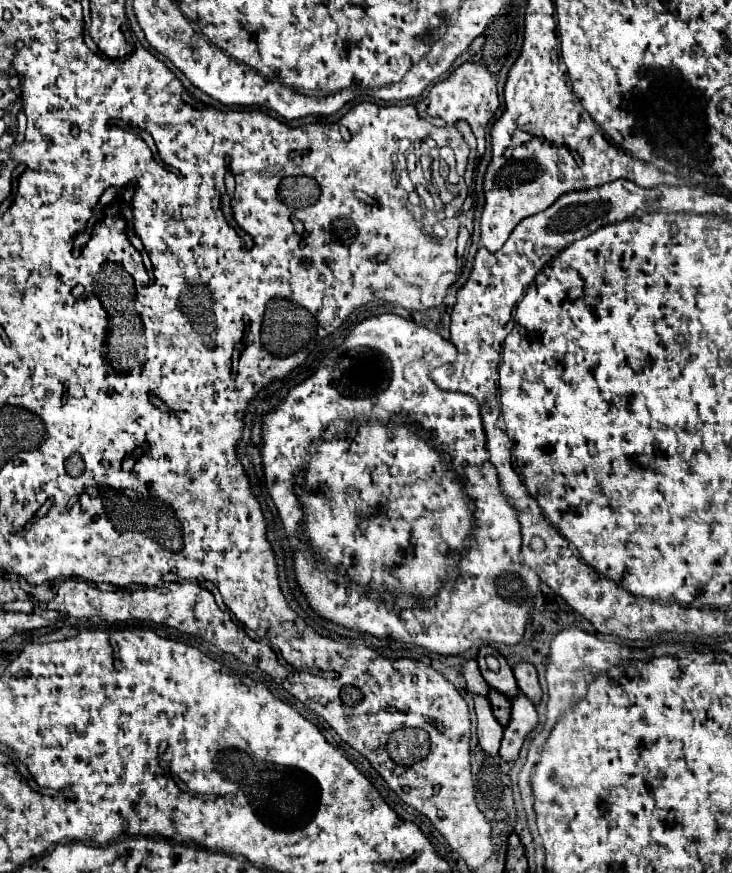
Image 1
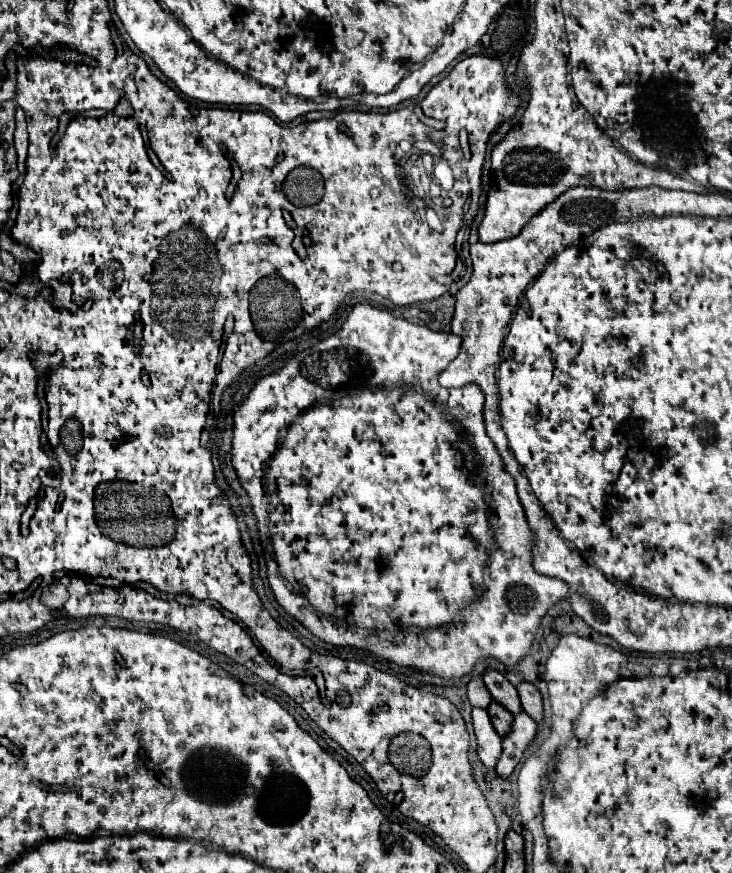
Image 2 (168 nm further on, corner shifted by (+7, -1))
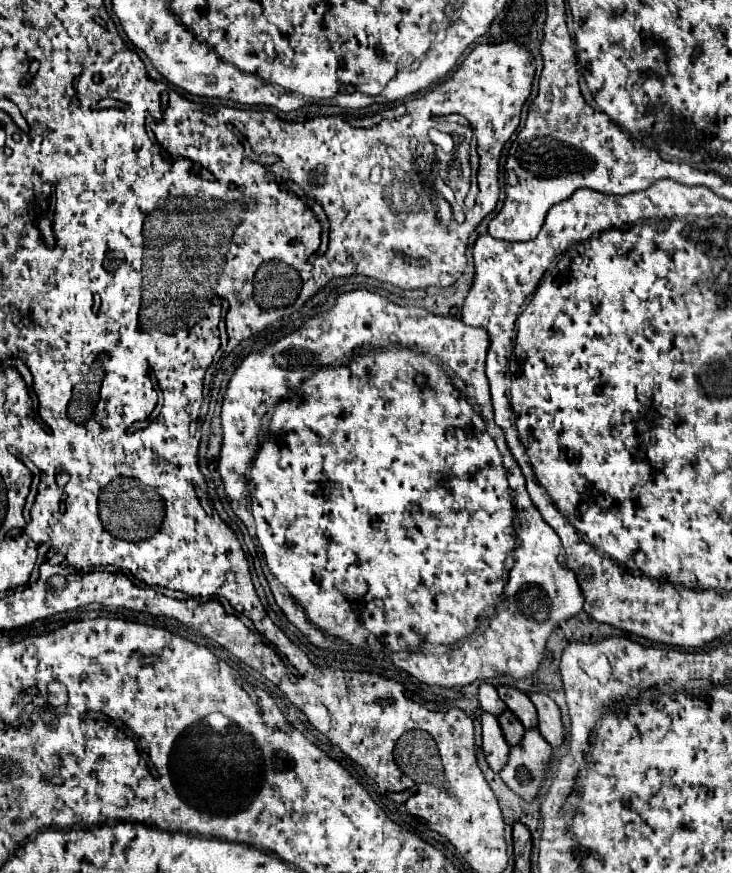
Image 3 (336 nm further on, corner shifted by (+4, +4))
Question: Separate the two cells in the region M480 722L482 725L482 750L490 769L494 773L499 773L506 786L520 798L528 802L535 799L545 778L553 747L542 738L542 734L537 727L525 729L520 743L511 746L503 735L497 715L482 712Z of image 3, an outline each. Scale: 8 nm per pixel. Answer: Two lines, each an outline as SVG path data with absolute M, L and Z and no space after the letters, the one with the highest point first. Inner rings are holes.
M482 712L482 750L490 769L499 773L508 761L511 745L507 743L497 720L497 715Z
M529 727L525 729L524 736L520 743L511 746L508 754L508 761L504 768L499 772L502 781L506 786L520 798L525 801L532 801L539 794L542 781L545 778L545 772L550 762L553 747L549 745L537 727Z

